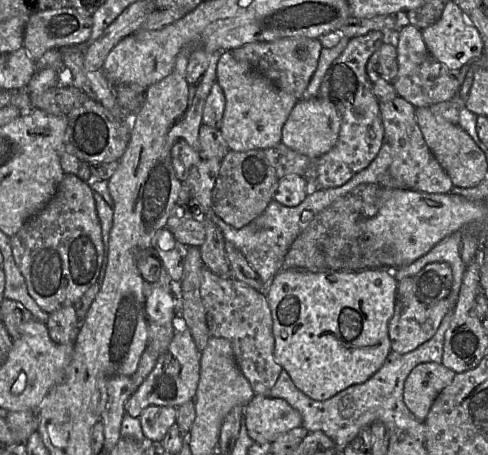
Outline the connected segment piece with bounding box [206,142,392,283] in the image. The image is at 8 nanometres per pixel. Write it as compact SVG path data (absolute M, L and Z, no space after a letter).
M384 142L373 161L363 170L355 174L348 182L337 188L311 189L306 198L295 207L283 206L272 200L265 211L252 222L241 229L228 225L212 210L207 213L210 219L222 232L225 240L239 249L249 265L257 273L263 283L269 282L281 270L285 256L292 242L307 228L313 217L329 207L337 199L349 194L362 184L378 184L382 177L388 173L392 163L390 145Z

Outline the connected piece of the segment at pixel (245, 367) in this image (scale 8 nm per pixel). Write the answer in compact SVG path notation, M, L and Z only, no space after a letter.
M206 267L201 271L200 295L210 335L231 342L235 361L254 393L269 396L283 367L274 357L273 321L266 295L235 278L222 279Z

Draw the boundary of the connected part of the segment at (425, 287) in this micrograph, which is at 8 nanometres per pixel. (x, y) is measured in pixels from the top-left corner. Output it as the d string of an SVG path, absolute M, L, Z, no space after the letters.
M446 262L427 264L414 276L415 294L420 302L427 305L447 298L452 284L452 269Z

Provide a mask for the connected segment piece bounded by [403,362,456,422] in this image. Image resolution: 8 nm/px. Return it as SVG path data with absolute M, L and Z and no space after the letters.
M436 362L421 363L412 369L404 384L403 400L419 421L425 422L433 402L455 375Z

